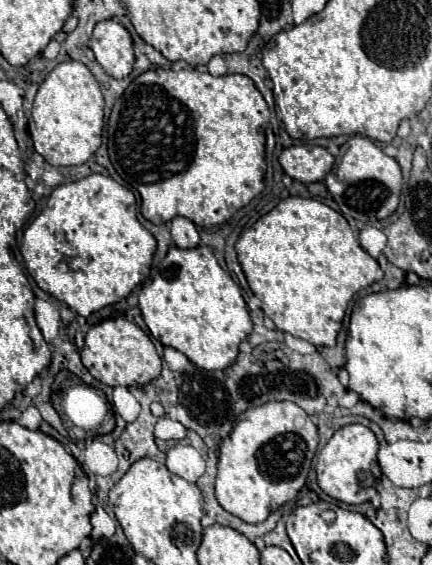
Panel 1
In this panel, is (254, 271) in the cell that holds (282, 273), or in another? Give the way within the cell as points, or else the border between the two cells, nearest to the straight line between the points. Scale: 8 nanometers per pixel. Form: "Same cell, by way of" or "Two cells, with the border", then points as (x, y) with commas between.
Same cell, by way of (258, 274)

